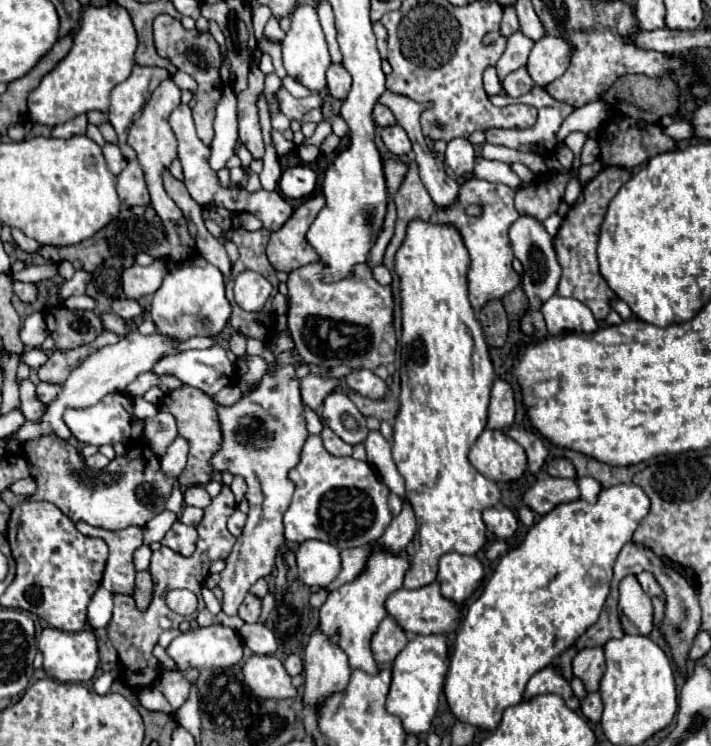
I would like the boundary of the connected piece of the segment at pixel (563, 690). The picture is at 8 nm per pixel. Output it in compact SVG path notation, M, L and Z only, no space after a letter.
M547 666L547 668L539 670L539 672L529 680L529 684L527 684L527 688L525 688L525 694L523 694L523 700L531 700L531 698L541 696L541 694L547 694L547 692L559 694L559 696L565 700L567 708L579 710L579 700L575 698L569 682L567 682L563 676L555 674L555 668L553 668L553 666Z

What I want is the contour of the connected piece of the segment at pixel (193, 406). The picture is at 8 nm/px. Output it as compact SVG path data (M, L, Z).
M185 386L181 390L173 390L173 392L165 394L165 398L159 404L159 410L175 416L179 436L189 444L189 460L187 460L185 470L179 476L181 486L187 488L187 486L197 486L199 482L209 482L213 478L209 458L219 448L219 442L221 442L221 428L219 428L217 414L215 414L215 402L205 392Z

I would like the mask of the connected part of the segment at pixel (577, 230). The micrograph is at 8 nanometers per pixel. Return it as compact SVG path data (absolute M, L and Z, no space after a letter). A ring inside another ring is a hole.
M609 166L603 172L597 174L597 178L593 178L585 188L583 188L583 202L581 204L573 204L555 236L555 252L559 258L559 264L563 268L563 276L557 288L559 296L571 296L581 300L585 306L591 308L591 312L595 314L597 320L605 320L605 316L609 314L609 298L613 298L615 294L611 292L611 288L607 286L607 282L603 280L603 276L599 274L599 264L597 264L597 242L599 242L599 228L601 222L605 218L607 206L611 202L611 198L617 194L617 190L631 178L631 174L623 168L615 168Z

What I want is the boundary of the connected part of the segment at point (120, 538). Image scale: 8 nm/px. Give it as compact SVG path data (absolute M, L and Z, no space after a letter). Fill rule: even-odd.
M77 522L77 530L85 536L101 538L109 546L109 558L105 564L101 586L107 588L109 592L133 594L133 586L135 586L133 554L143 544L143 530L137 526L129 526L111 532L111 530L89 526L85 522Z

